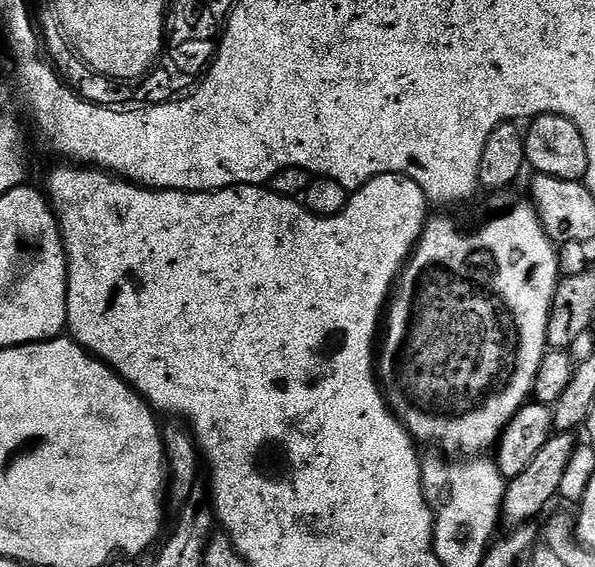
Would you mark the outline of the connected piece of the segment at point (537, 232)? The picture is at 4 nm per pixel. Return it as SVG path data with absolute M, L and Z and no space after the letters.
M527 200L509 207L504 214L491 214L488 218L459 218L454 222L451 218L432 217L428 221L419 243L415 245L415 253L407 259L407 265L403 267L403 273L399 275L399 281L395 283L389 299L385 311L385 325L381 330L381 353L377 358L377 377L387 405L407 427L407 431L411 433L416 443L433 442L429 444L437 444L438 449L447 456L482 455L498 443L509 420L513 420L515 413L527 405L534 395L537 372L549 349L547 344L549 316L561 281L559 258L555 255L555 250L557 250L556 243L552 242L551 237L543 231L543 225L534 206Z

